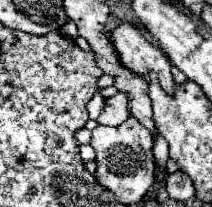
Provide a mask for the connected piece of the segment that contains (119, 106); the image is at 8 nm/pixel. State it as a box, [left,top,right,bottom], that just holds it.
[97,93,129,125]

